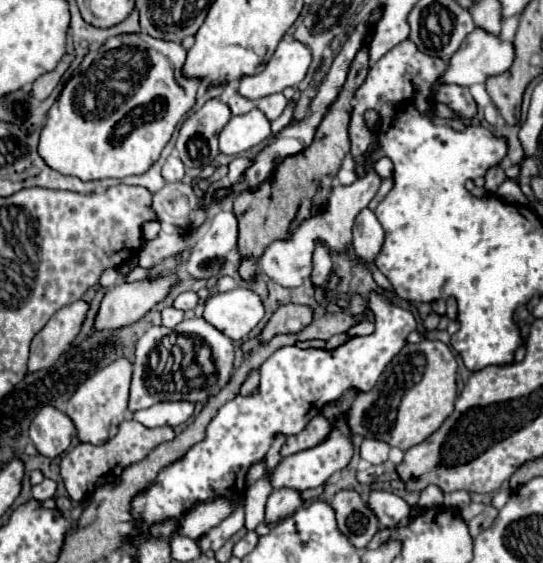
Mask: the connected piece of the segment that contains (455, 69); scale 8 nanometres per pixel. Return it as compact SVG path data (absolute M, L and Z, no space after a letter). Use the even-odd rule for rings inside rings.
M475 27L475 31L469 33L467 39L461 43L459 51L449 59L449 67L439 81L463 85L463 87L469 87L475 83L485 83L489 77L509 71L509 67L513 65L513 57L515 57L515 47L511 41L501 41L499 35L489 33L481 27Z

